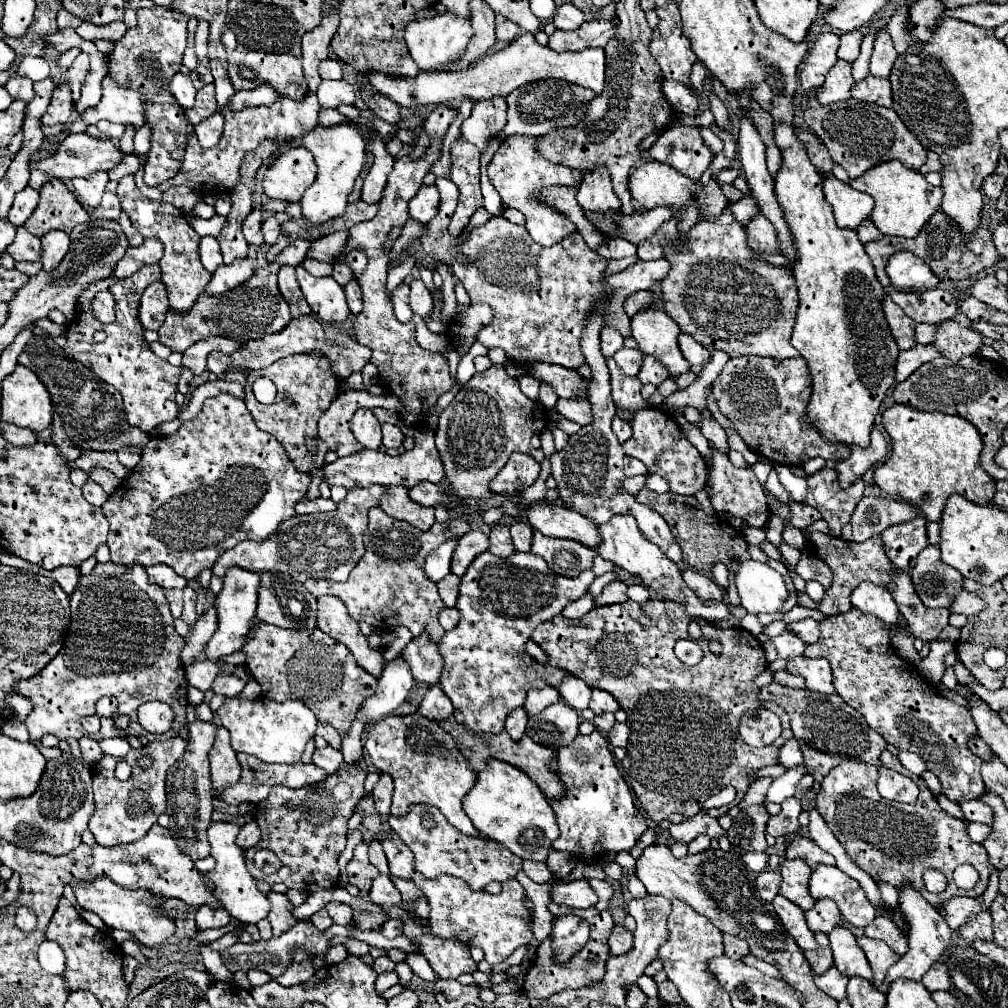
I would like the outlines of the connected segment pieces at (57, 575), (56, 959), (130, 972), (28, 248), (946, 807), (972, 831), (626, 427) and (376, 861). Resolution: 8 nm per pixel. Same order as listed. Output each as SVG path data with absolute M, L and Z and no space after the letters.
M36 566L36 570L32 570L32 572L54 578L66 594L72 594L74 588L76 588L76 584L78 584L78 580L80 580L80 570L78 570L78 566L62 566L62 568L56 568L56 570L52 570L52 572L46 572L44 568Z
M44 940L40 944L40 950L38 950L38 962L40 966L50 972L50 974L62 974L64 972L64 952L62 948L56 944L56 942L50 942L50 940Z
M124 956L124 962L122 962L122 972L124 972L124 982L130 986L130 982L134 980L134 970L138 966L138 960L132 958L132 956Z
M18 228L14 242L8 246L6 252L8 252L16 262L18 262L18 260L28 260L28 262L40 260L40 238L34 236L34 234L30 234L30 232L24 230L24 228Z
M940 794L940 796L936 798L936 800L938 800L940 808L942 808L942 810L944 810L946 814L950 814L952 818L958 818L958 820L964 820L964 818L962 818L962 810L958 810L958 806L956 806L954 802L950 802L950 800L948 800L948 798L944 796L944 794Z
M966 822L966 832L974 842L982 842L990 834L990 826L980 824L980 822Z
M614 416L614 420L612 420L612 430L618 436L618 442L620 444L626 442L632 436L632 426L628 422L624 422L624 420L620 420L618 416Z
M370 842L368 846L368 856L370 856L370 864L374 864L380 874L388 874L388 862L386 862L386 854L382 850L382 846L378 846L380 842Z

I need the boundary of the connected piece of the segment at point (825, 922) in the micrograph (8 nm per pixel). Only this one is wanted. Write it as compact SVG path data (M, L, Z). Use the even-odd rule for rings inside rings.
M822 898L822 900L816 900L814 902L814 908L804 912L806 916L806 922L808 922L808 928L816 934L816 932L824 932L824 934L830 934L834 926L842 924L842 916L840 916L840 910L836 906L834 900L830 898Z

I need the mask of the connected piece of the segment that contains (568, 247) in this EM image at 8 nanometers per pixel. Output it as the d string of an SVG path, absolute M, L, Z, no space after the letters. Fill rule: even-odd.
M438 178L436 188L440 192L438 214L428 224L422 236L422 248L438 262L448 262L454 276L464 284L472 302L484 302L492 306L492 322L480 330L478 342L486 348L502 348L510 360L528 366L530 362L548 362L576 370L584 364L580 352L582 324L596 302L610 290L616 292L608 304L608 326L614 326L624 338L630 336L630 318L624 312L626 296L636 290L648 290L660 282L670 264L668 260L638 260L630 268L602 282L602 274L608 262L590 250L578 232L572 232L562 242L544 248L538 246L524 226L516 226L502 216L494 216L490 222L476 228L466 242L458 246L458 238L448 234L450 214L456 210L458 188L448 178ZM458 252L466 256L466 264L458 260Z

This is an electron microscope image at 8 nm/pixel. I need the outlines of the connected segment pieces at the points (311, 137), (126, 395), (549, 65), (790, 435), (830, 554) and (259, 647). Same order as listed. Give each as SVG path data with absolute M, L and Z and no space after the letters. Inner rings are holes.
M340 124L340 126L330 126L330 128L316 126L314 130L306 132L304 146L314 154L314 160L318 166L316 182L304 192L302 202L300 202L302 218L306 220L306 226L316 228L346 212L348 194L352 192L354 180L358 178L366 162L366 146L368 146L366 134L368 132L370 130L362 124Z
M150 264L128 278L110 276L110 278L104 278L102 282L94 282L94 286L88 286L78 296L78 320L72 322L72 326L68 326L66 330L68 342L64 346L64 352L70 358L76 358L76 362L82 362L84 366L88 366L100 380L104 380L106 384L112 384L122 394L128 424L144 432L150 432L162 422L174 420L178 416L174 396L178 392L180 368L174 368L166 360L160 360L156 354L152 354L152 350L148 348L148 342L142 336L144 330L138 322L140 296L148 284L158 280L160 280L160 266ZM100 290L110 290L116 298L116 320L108 326L98 322L90 312L90 302L94 294ZM98 330L106 332L106 340L102 344L94 342L94 332Z
M520 34L504 50L480 58L474 66L458 72L420 72L416 78L390 78L384 74L368 74L370 84L378 88L380 94L392 98L400 106L420 106L420 104L444 104L450 100L490 100L494 96L508 96L512 90L536 82L536 80L566 80L578 86L590 88L596 94L604 88L604 68L606 58L602 48L586 48L582 52L554 52L540 46L532 34Z
M738 356L730 358L712 384L712 396L720 412L734 424L748 448L758 450L760 456L784 466L802 466L806 460L822 456L824 460L846 460L850 448L842 444L828 444L818 430L806 420L806 404L810 400L812 376L804 358L760 358Z
M814 532L808 536L810 546L814 548L814 554L818 554L818 558L822 558L830 568L832 568L832 586L826 590L824 598L816 604L814 600L810 600L806 594L798 594L798 606L804 608L814 608L820 610L826 616L836 616L836 614L844 614L852 608L850 604L850 592L860 584L860 582L872 582L876 586L886 586L892 578L892 570L896 568L894 564L890 564L888 556L882 550L882 540L880 536L872 536L868 542L856 544L856 542L846 542L842 538L830 538L822 532Z
M262 622L254 634L256 636L244 646L244 652L248 656L246 666L250 668L252 678L262 686L262 696L276 702L290 698L302 700L314 710L318 722L332 724L340 734L346 734L356 718L358 706L374 694L378 680L358 666L346 646L318 628L284 630Z

